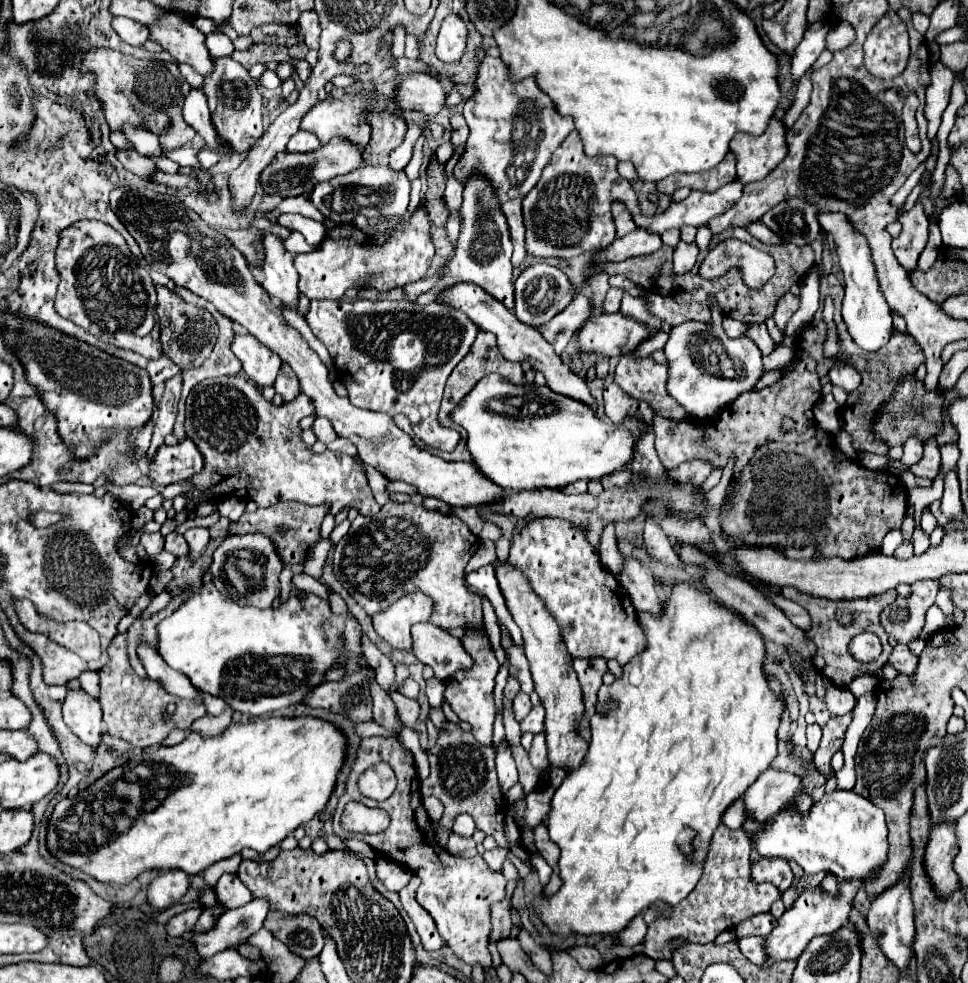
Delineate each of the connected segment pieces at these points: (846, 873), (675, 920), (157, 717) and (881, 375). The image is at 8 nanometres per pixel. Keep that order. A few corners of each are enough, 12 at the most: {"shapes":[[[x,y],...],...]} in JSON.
{"shapes":[[[835,790],[759,822],[761,858],[867,880],[887,858],[881,808]],[[723,822],[679,904],[655,902],[645,954],[707,944],[781,896],[751,878],[751,842]],[[127,632],[107,648],[99,702],[111,736],[137,748],[207,714],[179,700],[165,716],[163,688],[139,682]],[[909,332],[893,336],[869,360],[863,382],[841,408],[855,450],[885,456],[877,416],[897,384],[925,364]]]}

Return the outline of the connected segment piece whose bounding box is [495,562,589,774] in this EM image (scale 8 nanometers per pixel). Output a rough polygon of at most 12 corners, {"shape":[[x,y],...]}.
{"shape":[[495,562],[545,708],[549,762],[579,768],[583,696],[571,656],[525,576]]}

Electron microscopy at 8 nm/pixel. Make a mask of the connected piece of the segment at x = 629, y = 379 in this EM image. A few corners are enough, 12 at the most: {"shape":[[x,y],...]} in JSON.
{"shape":[[621,356],[613,380],[675,420],[685,416],[665,390],[667,368]]}

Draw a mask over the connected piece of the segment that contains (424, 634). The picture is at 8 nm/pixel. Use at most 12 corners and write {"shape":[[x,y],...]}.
{"shape":[[433,624],[411,628],[413,652],[439,680],[473,666],[461,640]]}

